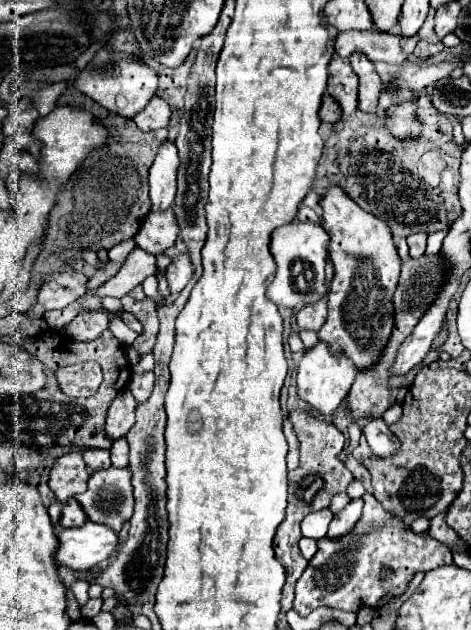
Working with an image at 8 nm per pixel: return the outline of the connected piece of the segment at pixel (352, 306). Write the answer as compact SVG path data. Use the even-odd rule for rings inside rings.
M339 187L327 191L321 207L321 225L331 237L329 259L335 265L335 277L327 297L329 315L317 335L329 345L331 355L345 355L359 371L365 371L379 361L393 331L393 291L397 289L401 259L387 223L357 207Z

